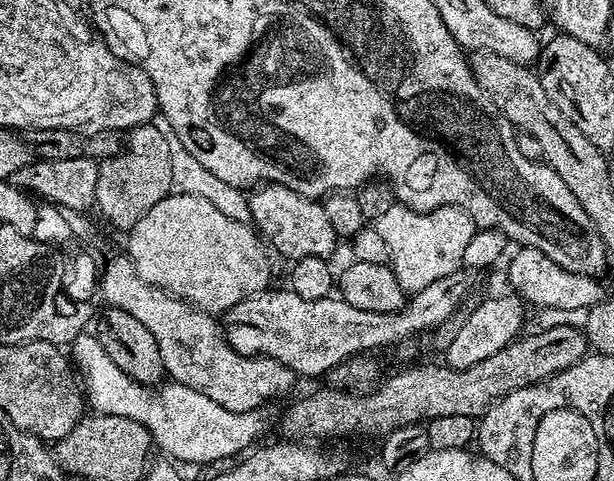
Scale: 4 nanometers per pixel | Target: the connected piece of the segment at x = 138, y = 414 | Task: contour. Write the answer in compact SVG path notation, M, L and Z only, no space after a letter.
M84 331L70 344L70 359L81 377L87 404L95 414L130 417L131 420L146 425L147 431L152 435L153 444L159 450L161 448L168 454L165 456L175 462L181 464L213 463L216 465L219 464L222 457L236 457L247 452L253 445L259 444L263 440L260 438L268 431L267 410L231 412L230 409L224 409L222 405L210 400L205 394L180 383L168 381L157 387L133 381L108 357L108 353L103 349L99 338L93 334L90 336L89 332Z

